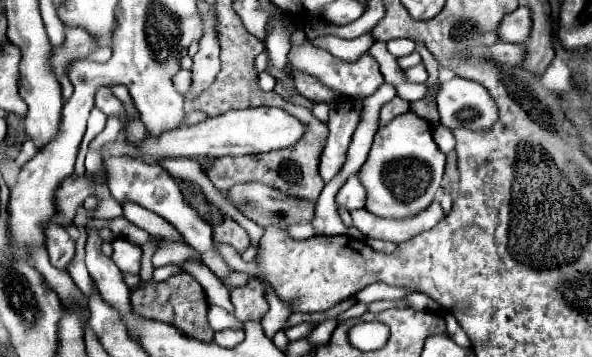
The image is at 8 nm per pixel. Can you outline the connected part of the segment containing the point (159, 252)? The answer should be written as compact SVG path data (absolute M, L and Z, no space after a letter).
M163 240L161 248L157 248L155 254L153 254L153 266L159 268L159 266L165 266L165 264L181 264L191 256L199 258L199 254L193 248L189 248L189 244Z

